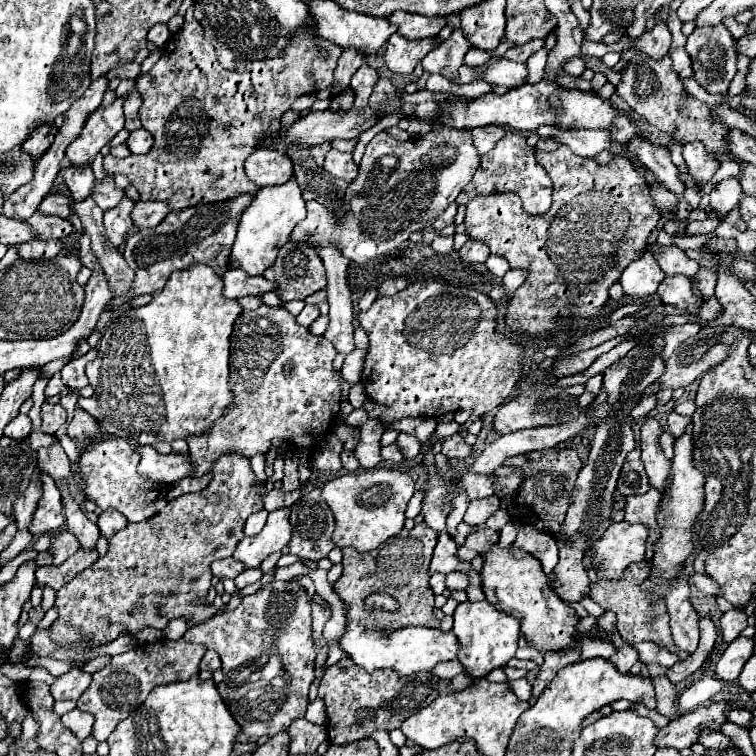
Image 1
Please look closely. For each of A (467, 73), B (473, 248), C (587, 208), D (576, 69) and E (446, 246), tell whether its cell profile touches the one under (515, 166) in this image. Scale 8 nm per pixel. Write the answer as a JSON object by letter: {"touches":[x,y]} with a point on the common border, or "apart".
{"A":"apart","B":"apart","C":{"touches":[517,194]},"D":"apart","E":"apart"}

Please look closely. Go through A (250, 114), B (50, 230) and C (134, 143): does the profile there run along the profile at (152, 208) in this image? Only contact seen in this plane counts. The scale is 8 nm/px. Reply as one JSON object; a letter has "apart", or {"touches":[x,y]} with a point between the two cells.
{"A":{"touches":[158,200]},"B":"apart","C":"apart"}

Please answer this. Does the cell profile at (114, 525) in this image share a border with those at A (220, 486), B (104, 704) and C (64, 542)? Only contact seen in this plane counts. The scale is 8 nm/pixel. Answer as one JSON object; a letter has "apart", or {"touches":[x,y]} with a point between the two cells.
{"A":{"touches":[117,532]},"B":"apart","C":"apart"}

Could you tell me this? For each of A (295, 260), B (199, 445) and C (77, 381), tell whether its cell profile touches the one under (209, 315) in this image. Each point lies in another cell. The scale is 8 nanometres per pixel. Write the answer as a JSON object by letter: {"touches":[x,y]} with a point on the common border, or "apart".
{"A":"apart","B":{"touches":[228,382]},"C":{"touches":[85,367]}}

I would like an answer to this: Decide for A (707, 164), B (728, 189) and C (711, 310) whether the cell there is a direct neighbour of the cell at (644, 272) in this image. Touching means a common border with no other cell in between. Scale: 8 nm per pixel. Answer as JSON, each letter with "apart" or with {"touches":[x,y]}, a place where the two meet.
{"A":"apart","B":"apart","C":"apart"}

